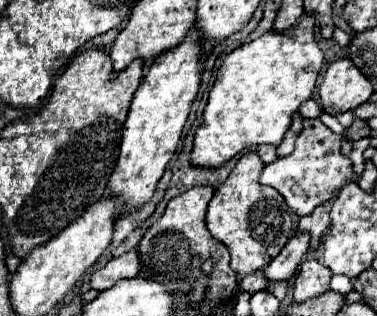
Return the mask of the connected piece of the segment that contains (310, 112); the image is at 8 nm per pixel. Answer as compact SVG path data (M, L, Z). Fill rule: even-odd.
M307 100L301 108L299 108L299 114L301 118L319 118L321 116L321 106L315 102L315 100Z

